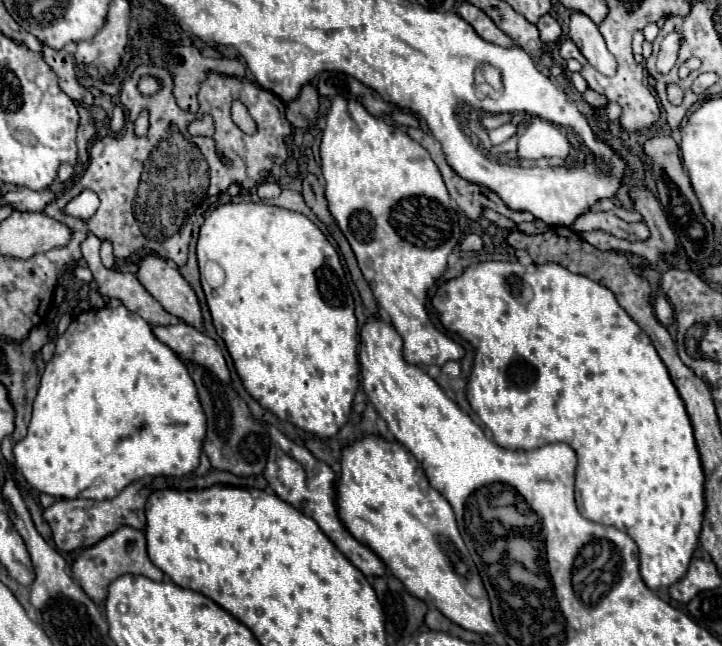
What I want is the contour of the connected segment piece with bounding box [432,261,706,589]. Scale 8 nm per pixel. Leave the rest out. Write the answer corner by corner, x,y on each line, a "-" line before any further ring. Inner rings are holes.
486,261
478,263
476,267
468,267
460,277
444,283
436,297
432,299
432,305
440,313
440,321
446,329
458,333
466,341
470,341
476,347
476,361
472,367
472,375
468,379
468,401
472,409
478,413
478,417
484,421
484,425
492,431
494,441
504,447
504,449
536,449
548,443
568,443
576,455
578,455
578,469
576,469
576,505
578,511
602,525
612,525
620,531
626,531
638,545
640,549
640,573
644,583
650,589
658,587
670,587
676,581
680,581
690,565
690,559
698,547
698,537
702,531
702,521
704,521
704,471
700,463
700,453
696,449
694,441
694,431
690,417
686,413
684,401
674,387
666,365
658,357
650,337
632,321
632,317
618,305
614,293
606,289
604,285
584,277
584,275
574,275
566,267
558,263
544,263
539,265
532,263
528,267
520,265
518,261
514,263
504,263
504,261
-
513,284
520,285
519,293
513,293

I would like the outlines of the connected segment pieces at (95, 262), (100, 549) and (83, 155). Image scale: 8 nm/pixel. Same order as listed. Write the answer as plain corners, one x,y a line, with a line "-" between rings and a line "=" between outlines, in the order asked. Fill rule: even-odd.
88,235
88,239
82,243
82,255
86,259
86,265
88,269
92,271
94,275
94,281
98,285
98,291
104,295
104,297
110,297
110,299
120,299
124,307
128,307
132,313
138,313
142,319
146,319
152,327
156,325
176,325
180,319
170,315
168,311
164,311
164,307
144,289
144,285
136,279
136,275
132,273
114,273
110,269
106,269
100,261
100,239
96,239
94,235
=
120,527
118,531
114,531
112,535
104,537
96,547
90,547
88,551
84,551
72,565
72,573
74,579
82,585
84,593
94,601
94,603
102,603
106,599
106,589
108,585
126,573
132,575
144,575
152,581
162,581
164,573
150,561
148,553
146,553
146,537
142,529
134,529
134,527
=
80,107
80,127
78,127
78,155
80,155
80,163
86,165
88,163
88,143
90,139
96,135
96,127
94,127
94,117
90,115
90,111
86,111
84,107

